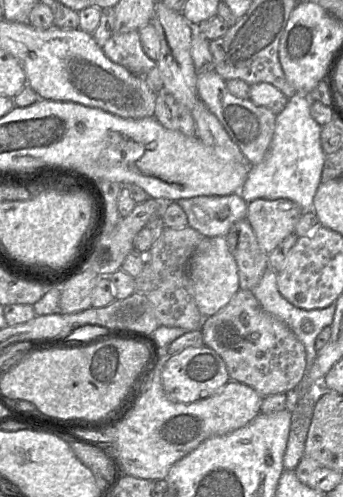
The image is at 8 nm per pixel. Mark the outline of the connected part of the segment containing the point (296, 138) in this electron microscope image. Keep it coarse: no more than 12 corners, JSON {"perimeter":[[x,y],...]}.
{"perimeter":[[302,93],[238,191],[314,212],[326,154]]}

